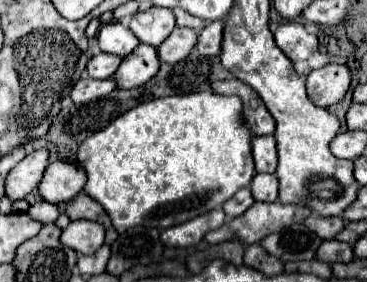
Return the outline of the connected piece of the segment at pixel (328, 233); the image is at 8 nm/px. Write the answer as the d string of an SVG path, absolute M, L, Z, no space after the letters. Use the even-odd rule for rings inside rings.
M311 215L305 219L305 227L309 227L309 231L313 231L321 239L335 239L335 235L345 227L345 221L341 217Z

